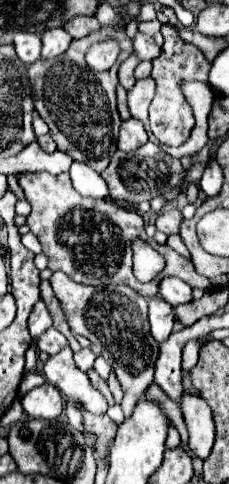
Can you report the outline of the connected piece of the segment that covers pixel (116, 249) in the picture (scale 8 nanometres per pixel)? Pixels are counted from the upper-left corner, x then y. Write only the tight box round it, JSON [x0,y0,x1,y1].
[19,172,213,298]

